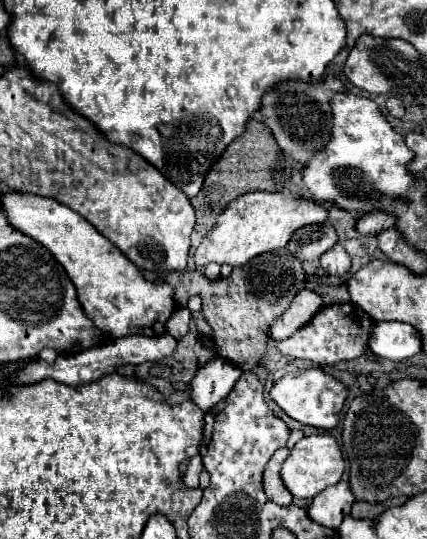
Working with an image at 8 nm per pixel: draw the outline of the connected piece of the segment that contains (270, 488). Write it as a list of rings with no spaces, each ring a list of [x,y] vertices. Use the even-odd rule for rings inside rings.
[[[282,447],[278,449],[266,469],[264,469],[264,475],[262,475],[262,483],[264,483],[264,493],[270,501],[278,503],[278,505],[290,505],[290,493],[288,489],[284,487],[282,479],[280,479],[280,467],[282,467],[282,461],[288,457],[288,447]]]

